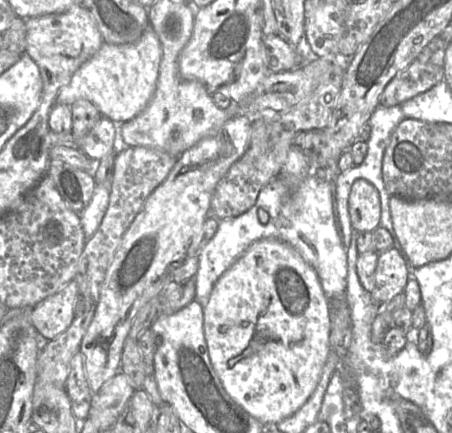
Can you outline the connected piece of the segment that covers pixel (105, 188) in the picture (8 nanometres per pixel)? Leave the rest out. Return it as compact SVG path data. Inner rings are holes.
M111 183L96 184L89 204L78 215L85 238L90 239L99 228L109 205Z

